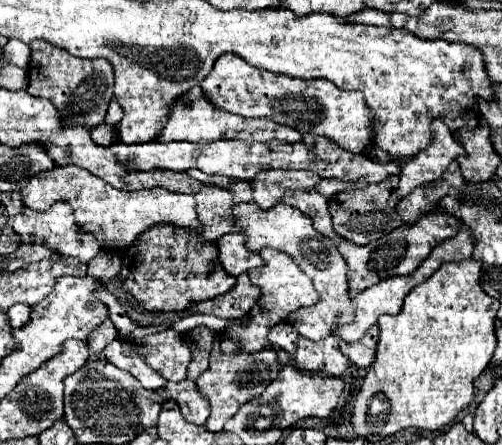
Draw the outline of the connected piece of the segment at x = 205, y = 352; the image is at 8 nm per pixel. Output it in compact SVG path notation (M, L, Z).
M195 327L185 333L187 345L193 353L193 361L189 363L189 369L187 369L187 379L195 381L209 367L209 351L213 345L213 335L215 331L207 327Z

